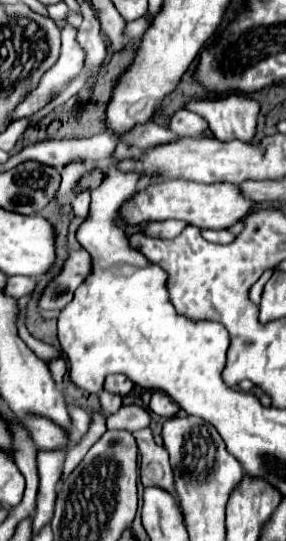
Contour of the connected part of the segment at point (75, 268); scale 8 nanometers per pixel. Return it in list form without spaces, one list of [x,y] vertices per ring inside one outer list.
[[[70,251],[70,257],[58,277],[52,279],[52,283],[46,287],[44,295],[40,297],[40,309],[42,311],[60,311],[64,309],[74,291],[84,283],[84,279],[92,271],[92,257],[88,251]]]

